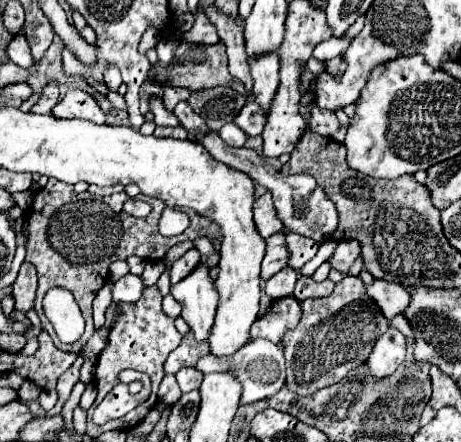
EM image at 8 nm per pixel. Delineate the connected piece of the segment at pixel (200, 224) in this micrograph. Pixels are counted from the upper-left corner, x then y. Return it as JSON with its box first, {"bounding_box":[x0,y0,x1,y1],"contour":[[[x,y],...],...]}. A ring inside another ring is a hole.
{"bounding_box":[26,179,220,353],"contour":[[[48,179],[48,183],[34,195],[34,203],[28,209],[26,225],[28,225],[28,243],[26,243],[26,261],[34,263],[38,269],[38,291],[36,291],[36,313],[42,319],[42,329],[50,333],[54,345],[62,351],[74,351],[78,353],[84,345],[84,341],[76,341],[72,345],[66,345],[58,339],[52,323],[46,319],[42,309],[42,297],[46,291],[54,285],[66,287],[72,291],[76,303],[82,309],[85,319],[84,335],[80,339],[88,339],[94,333],[94,321],[92,321],[92,299],[96,297],[96,291],[102,289],[104,283],[98,283],[98,279],[108,279],[108,269],[118,259],[128,259],[130,255],[138,255],[142,259],[162,259],[166,251],[180,241],[194,241],[196,237],[208,237],[218,239],[220,233],[218,227],[212,221],[206,221],[206,217],[200,217],[196,211],[190,211],[190,227],[178,235],[178,237],[162,237],[158,233],[158,219],[164,211],[164,203],[160,199],[150,199],[140,193],[140,199],[152,205],[152,211],[144,219],[130,217],[122,211],[122,203],[126,201],[126,193],[114,193],[110,197],[94,197],[88,191],[76,193],[72,185]]]}

